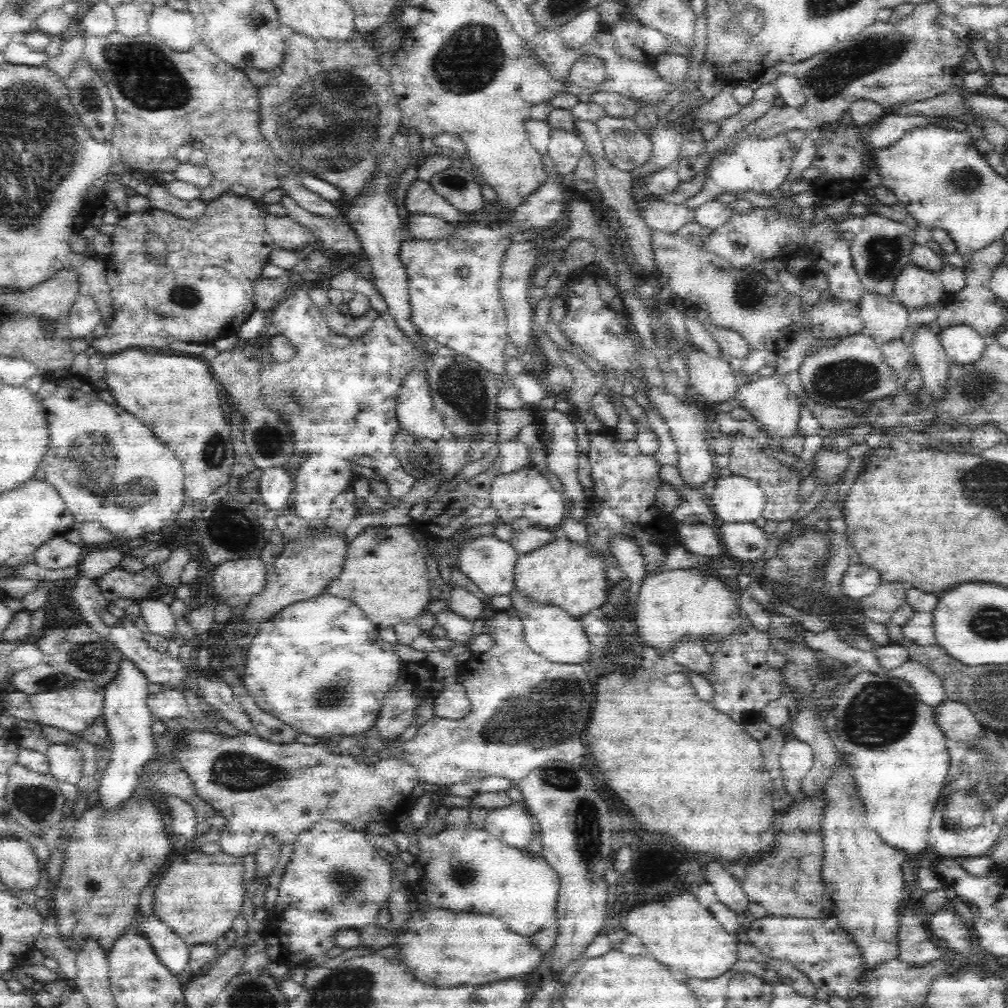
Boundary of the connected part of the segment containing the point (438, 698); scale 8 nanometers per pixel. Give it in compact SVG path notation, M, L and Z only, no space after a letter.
M459 683L446 684L434 698L434 716L446 720L461 720L471 709L465 688Z

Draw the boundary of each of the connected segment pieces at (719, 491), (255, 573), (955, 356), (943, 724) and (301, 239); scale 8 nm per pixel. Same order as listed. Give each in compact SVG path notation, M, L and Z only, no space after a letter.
M738 475L718 477L707 501L723 524L754 523L756 518L762 516L766 504L759 484Z
M260 557L227 560L216 566L212 595L225 601L233 596L250 601L264 590L267 575L264 561Z
M947 326L939 332L947 357L956 365L972 364L983 356L988 339L971 326Z
M946 699L935 708L936 725L949 740L980 740L989 732L976 721L974 713L963 702Z
M265 212L263 216L266 230L272 237L276 250L293 251L309 243L317 244L315 236L287 214L275 216Z

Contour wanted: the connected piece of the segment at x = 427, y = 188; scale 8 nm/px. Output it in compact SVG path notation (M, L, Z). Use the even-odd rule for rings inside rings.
M418 178L406 190L404 205L408 210L408 217L428 215L453 225L462 224L465 218L465 213L448 204L443 196L436 194L430 182L418 180Z

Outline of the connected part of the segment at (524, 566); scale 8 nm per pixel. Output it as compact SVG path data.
M557 533L547 545L525 555L519 555L514 572L515 590L531 598L531 602L559 606L571 618L579 620L607 602L609 578L604 571L604 559L588 542L580 545Z

